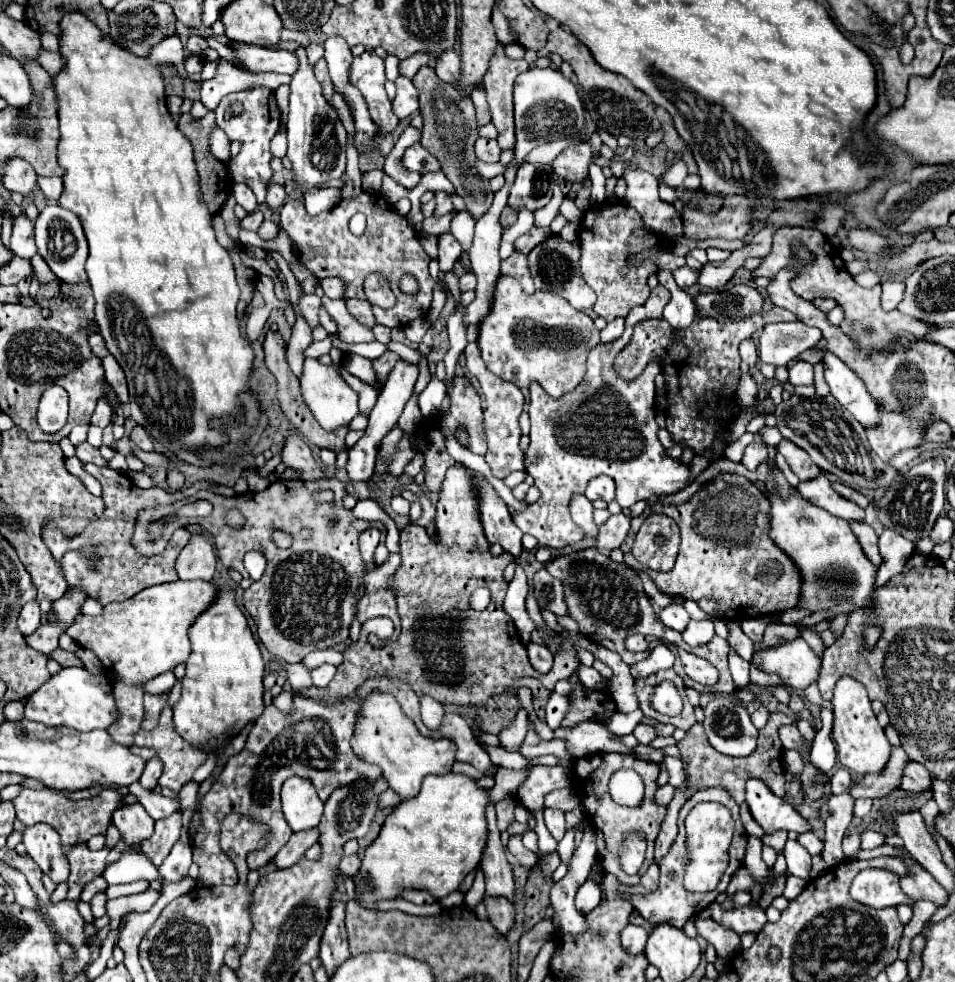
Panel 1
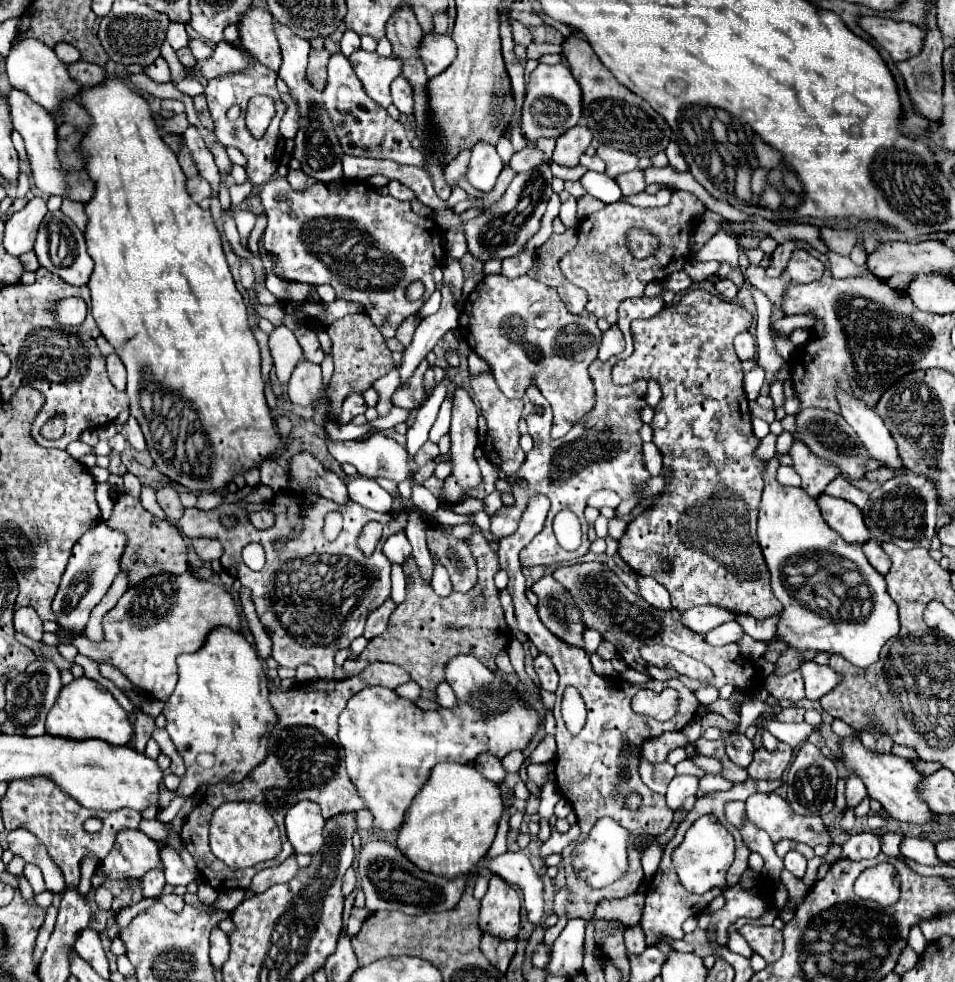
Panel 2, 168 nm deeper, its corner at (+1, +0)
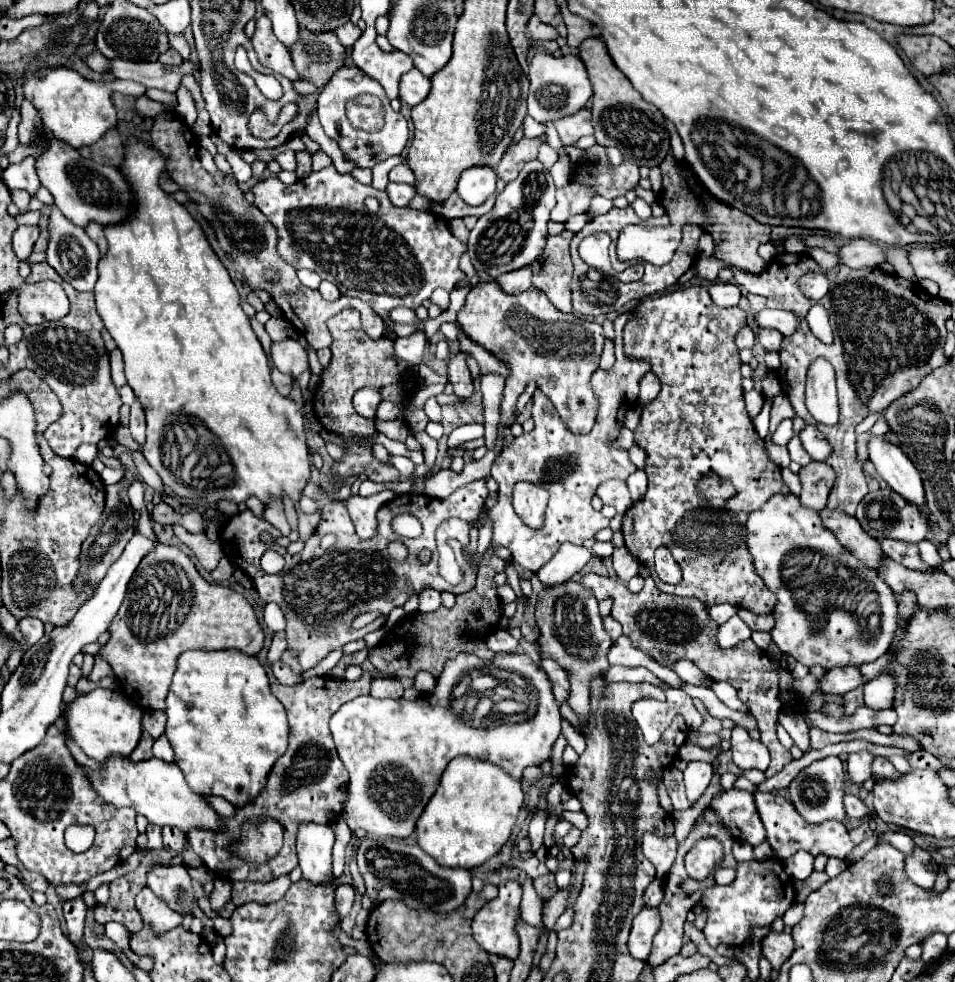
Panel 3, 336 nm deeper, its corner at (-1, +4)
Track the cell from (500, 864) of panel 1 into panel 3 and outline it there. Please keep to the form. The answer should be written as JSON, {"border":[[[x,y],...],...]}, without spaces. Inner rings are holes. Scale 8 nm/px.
{"border":[[[509,880],[509,882],[503,882],[499,886],[499,896],[491,902],[487,902],[473,918],[473,936],[475,940],[481,944],[481,948],[485,952],[491,952],[491,954],[499,954],[499,956],[507,956],[511,960],[517,958],[517,952],[519,952],[519,936],[517,936],[517,922],[521,918],[521,912],[519,912],[519,902],[522,899],[522,887],[519,886],[519,882],[515,880]]]}

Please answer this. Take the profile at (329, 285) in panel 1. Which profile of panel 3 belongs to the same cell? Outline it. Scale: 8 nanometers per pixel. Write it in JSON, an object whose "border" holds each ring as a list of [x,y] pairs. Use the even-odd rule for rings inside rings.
{"border":[[[321,282],[319,292],[321,292],[321,296],[323,296],[325,300],[337,300],[337,298],[341,296],[339,288],[337,288],[333,282]]]}

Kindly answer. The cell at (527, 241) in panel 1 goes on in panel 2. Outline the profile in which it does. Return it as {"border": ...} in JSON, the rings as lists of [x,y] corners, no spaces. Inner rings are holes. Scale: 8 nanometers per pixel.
{"border":[[[523,252],[523,254],[519,254],[517,258],[503,260],[501,274],[513,280],[513,278],[517,278],[517,276],[527,274],[527,270],[531,268],[531,264],[533,264],[533,254],[531,254],[531,252]]]}

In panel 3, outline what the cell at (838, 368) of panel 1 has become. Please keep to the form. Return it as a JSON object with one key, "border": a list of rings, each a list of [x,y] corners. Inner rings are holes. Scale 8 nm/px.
{"border":[[[871,436],[867,448],[869,448],[869,460],[875,464],[877,474],[895,492],[905,496],[905,500],[917,504],[929,520],[921,476],[917,468],[911,464],[911,460],[903,454],[903,450],[897,444],[885,440],[885,436]]]}

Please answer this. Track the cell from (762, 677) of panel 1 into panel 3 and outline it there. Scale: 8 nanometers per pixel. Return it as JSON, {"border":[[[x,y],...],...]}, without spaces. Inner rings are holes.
{"border":[[[695,698],[693,704],[695,704],[695,708],[703,714],[703,724],[701,724],[699,732],[715,732],[715,730],[721,730],[721,720],[717,720],[715,716],[711,716],[699,698]],[[697,704],[699,704],[699,706],[697,706]]]}

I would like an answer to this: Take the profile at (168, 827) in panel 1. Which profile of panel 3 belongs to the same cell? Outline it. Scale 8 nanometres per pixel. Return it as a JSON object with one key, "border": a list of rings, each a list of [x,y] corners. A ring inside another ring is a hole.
{"border":[[[145,886],[137,894],[135,906],[143,916],[143,922],[151,924],[157,932],[167,932],[169,928],[175,928],[181,924],[181,916],[177,916],[177,912],[173,912],[161,896],[153,894],[153,890],[149,890],[149,886]]]}

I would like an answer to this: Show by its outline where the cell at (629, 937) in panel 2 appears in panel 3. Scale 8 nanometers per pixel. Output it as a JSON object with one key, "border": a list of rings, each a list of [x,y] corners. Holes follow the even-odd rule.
{"border":[[[643,908],[635,920],[629,934],[629,952],[637,960],[647,960],[651,952],[651,940],[659,928],[657,908]]]}

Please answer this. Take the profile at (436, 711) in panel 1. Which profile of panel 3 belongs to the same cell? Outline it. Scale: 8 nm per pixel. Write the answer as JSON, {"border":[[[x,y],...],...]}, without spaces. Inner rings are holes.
{"border":[[[379,676],[373,680],[373,688],[371,694],[375,698],[401,698],[403,694],[403,684],[397,678],[387,678],[387,676]]]}

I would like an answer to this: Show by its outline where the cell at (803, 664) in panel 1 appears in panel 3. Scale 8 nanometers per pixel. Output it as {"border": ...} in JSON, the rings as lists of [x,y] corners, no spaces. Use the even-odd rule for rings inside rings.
{"border":[[[843,666],[843,668],[831,668],[819,678],[819,688],[825,694],[845,694],[849,690],[855,690],[861,684],[861,674],[857,666]]]}

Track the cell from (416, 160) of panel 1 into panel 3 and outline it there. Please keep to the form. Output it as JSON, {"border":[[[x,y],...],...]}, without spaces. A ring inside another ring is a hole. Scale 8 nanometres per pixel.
{"border":[[[341,66],[331,76],[331,80],[319,92],[317,112],[319,112],[319,120],[321,120],[321,126],[323,126],[325,134],[331,136],[331,138],[335,138],[339,142],[345,158],[353,160],[359,168],[373,168],[377,162],[401,154],[405,150],[405,146],[407,146],[407,140],[409,140],[407,120],[403,118],[401,112],[395,112],[389,106],[389,100],[385,98],[385,92],[383,92],[381,84],[377,84],[377,80],[365,76],[365,72],[357,70],[357,66]],[[361,94],[373,94],[373,96],[381,98],[381,102],[383,102],[383,108],[385,108],[385,126],[381,130],[377,130],[377,132],[359,130],[359,128],[351,126],[351,122],[347,120],[347,112],[345,112],[347,102],[351,102],[353,98],[357,98]]]}

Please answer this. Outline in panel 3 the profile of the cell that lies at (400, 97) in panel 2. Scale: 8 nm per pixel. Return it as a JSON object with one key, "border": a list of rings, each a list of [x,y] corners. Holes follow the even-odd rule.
{"border":[[[417,68],[409,70],[407,74],[401,76],[399,82],[399,100],[409,104],[409,106],[417,106],[419,102],[423,102],[427,98],[431,90],[431,82],[427,76],[423,76]]]}

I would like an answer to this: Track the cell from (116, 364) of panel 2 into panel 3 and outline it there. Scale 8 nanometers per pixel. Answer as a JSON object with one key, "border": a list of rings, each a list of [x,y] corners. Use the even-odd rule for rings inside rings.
{"border":[[[119,348],[109,352],[109,358],[111,358],[111,380],[117,388],[121,388],[121,386],[127,384],[127,380],[125,380],[125,374],[123,374],[123,358],[121,358]]]}

